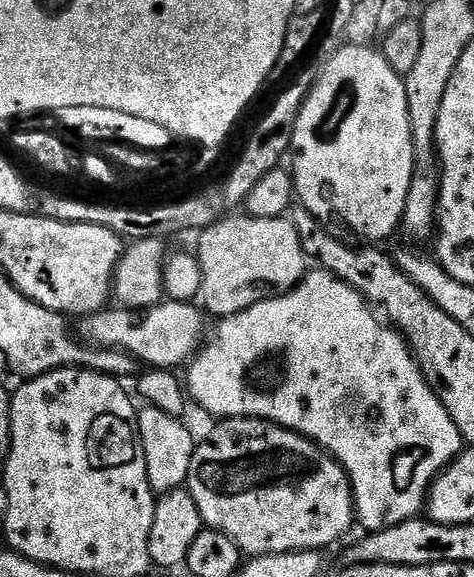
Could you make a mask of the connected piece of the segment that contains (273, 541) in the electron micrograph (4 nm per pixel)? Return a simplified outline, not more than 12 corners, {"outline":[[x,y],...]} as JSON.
{"outline":[[262,418],[194,447],[186,486],[243,555],[325,551],[346,469]]}

